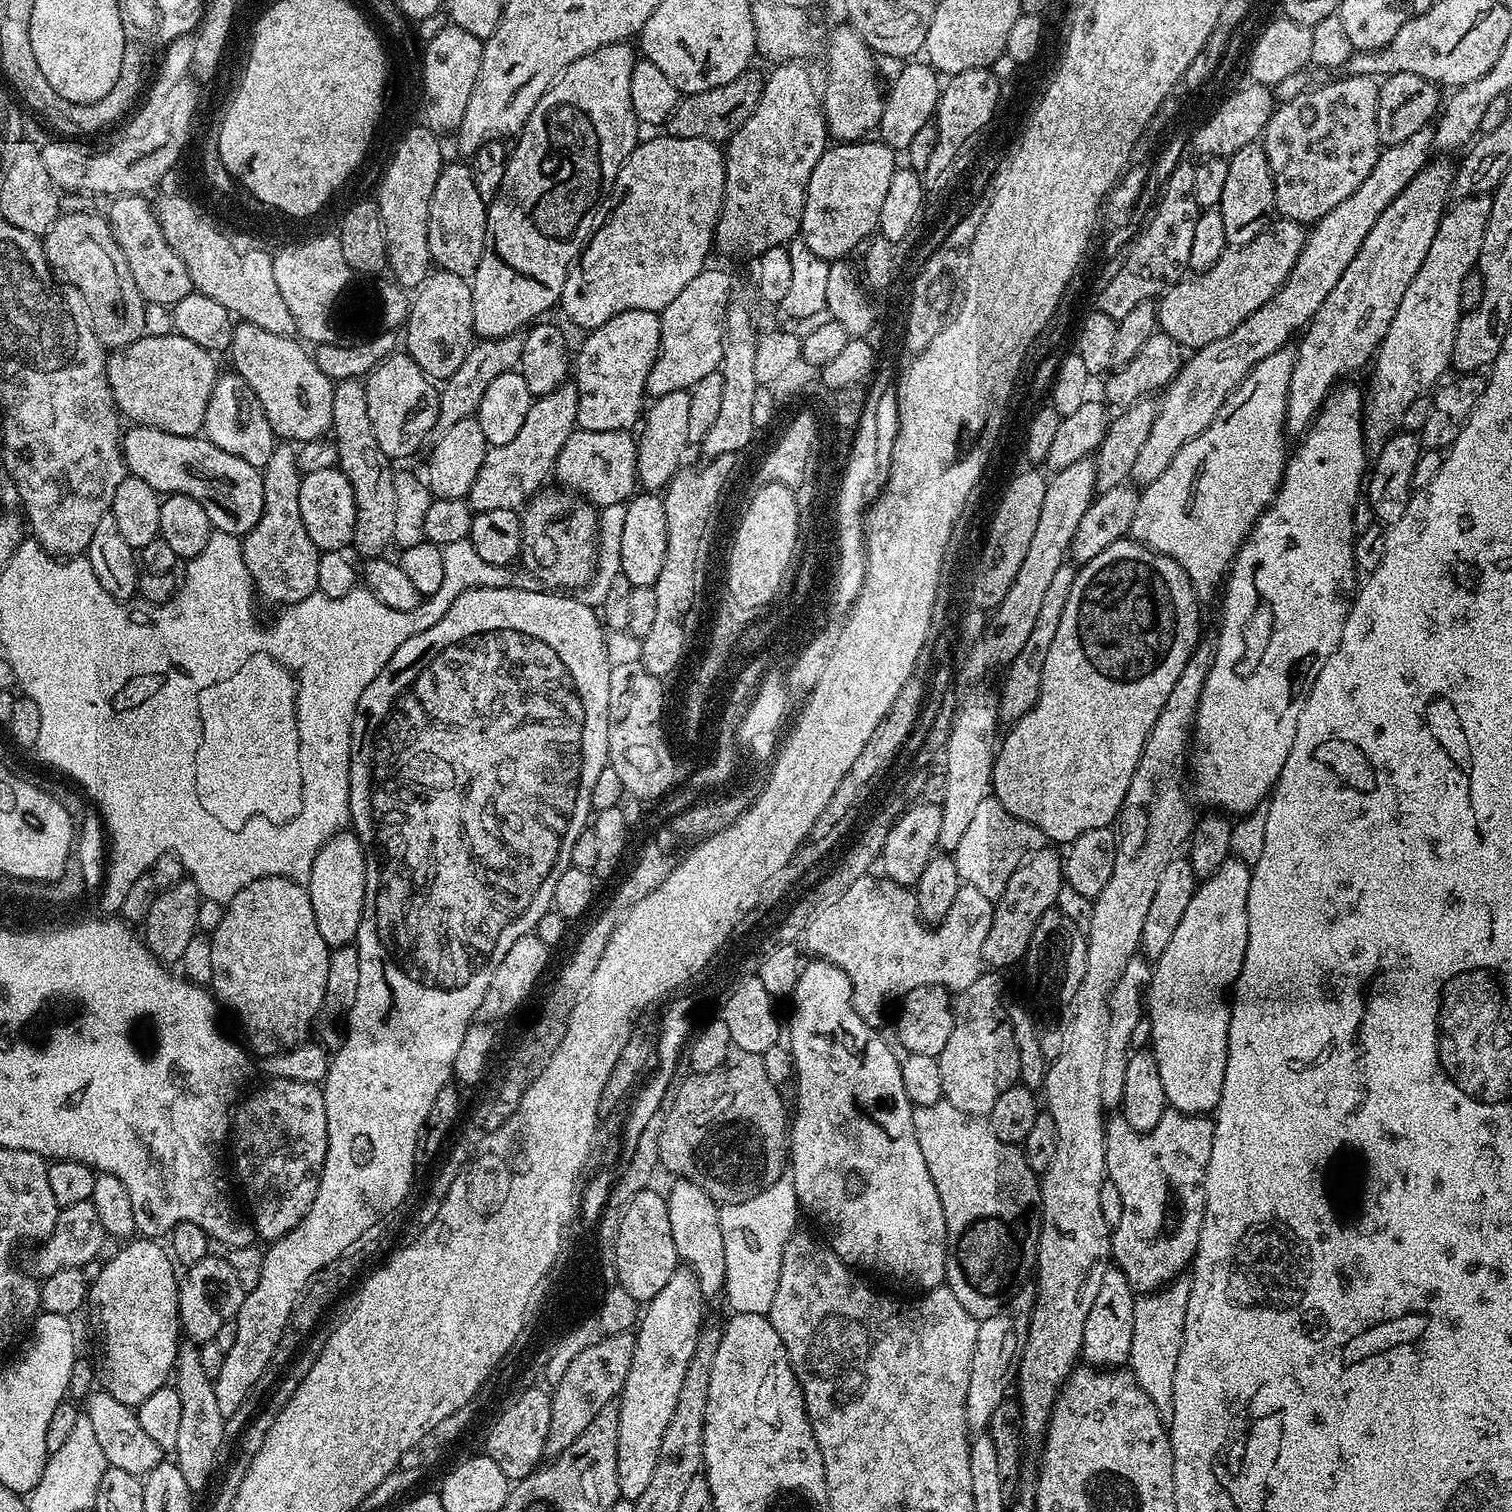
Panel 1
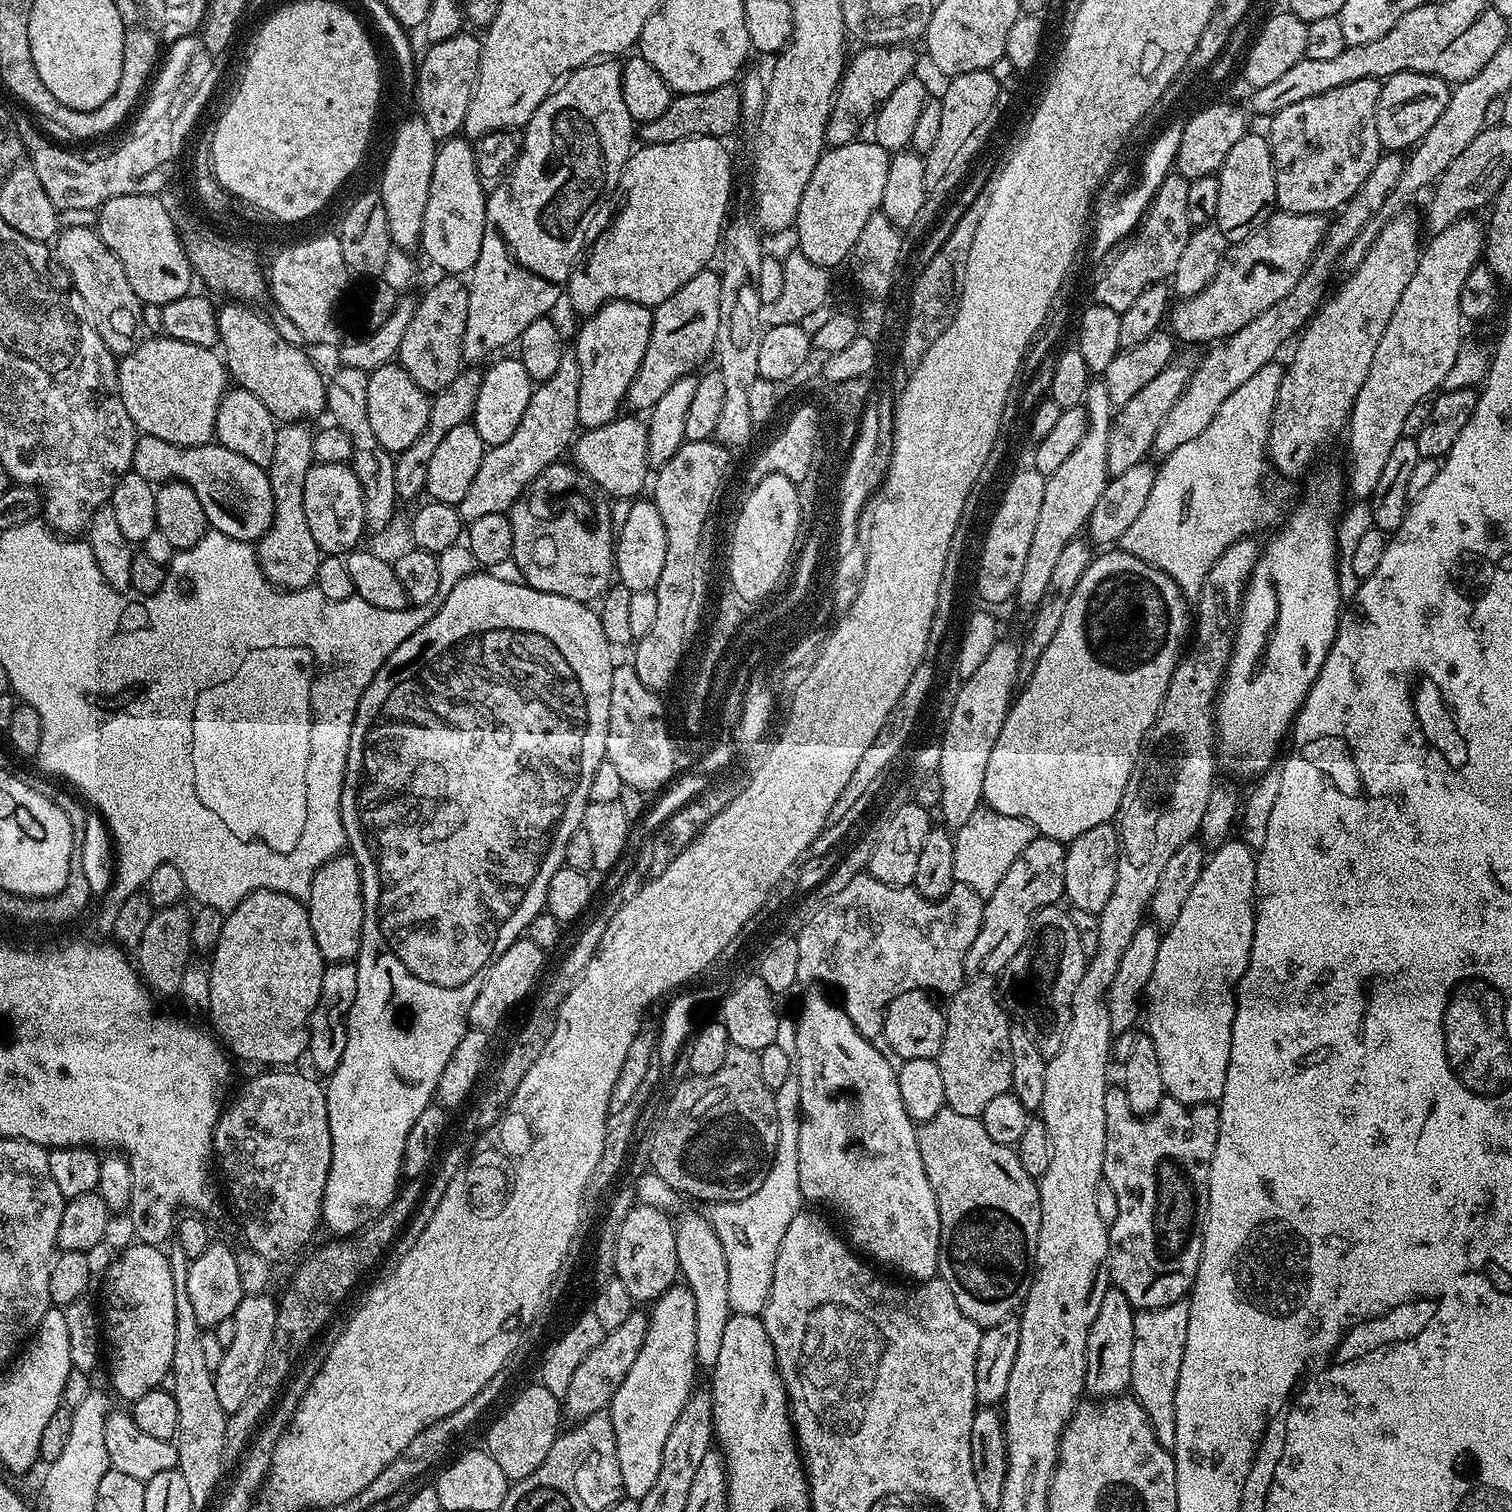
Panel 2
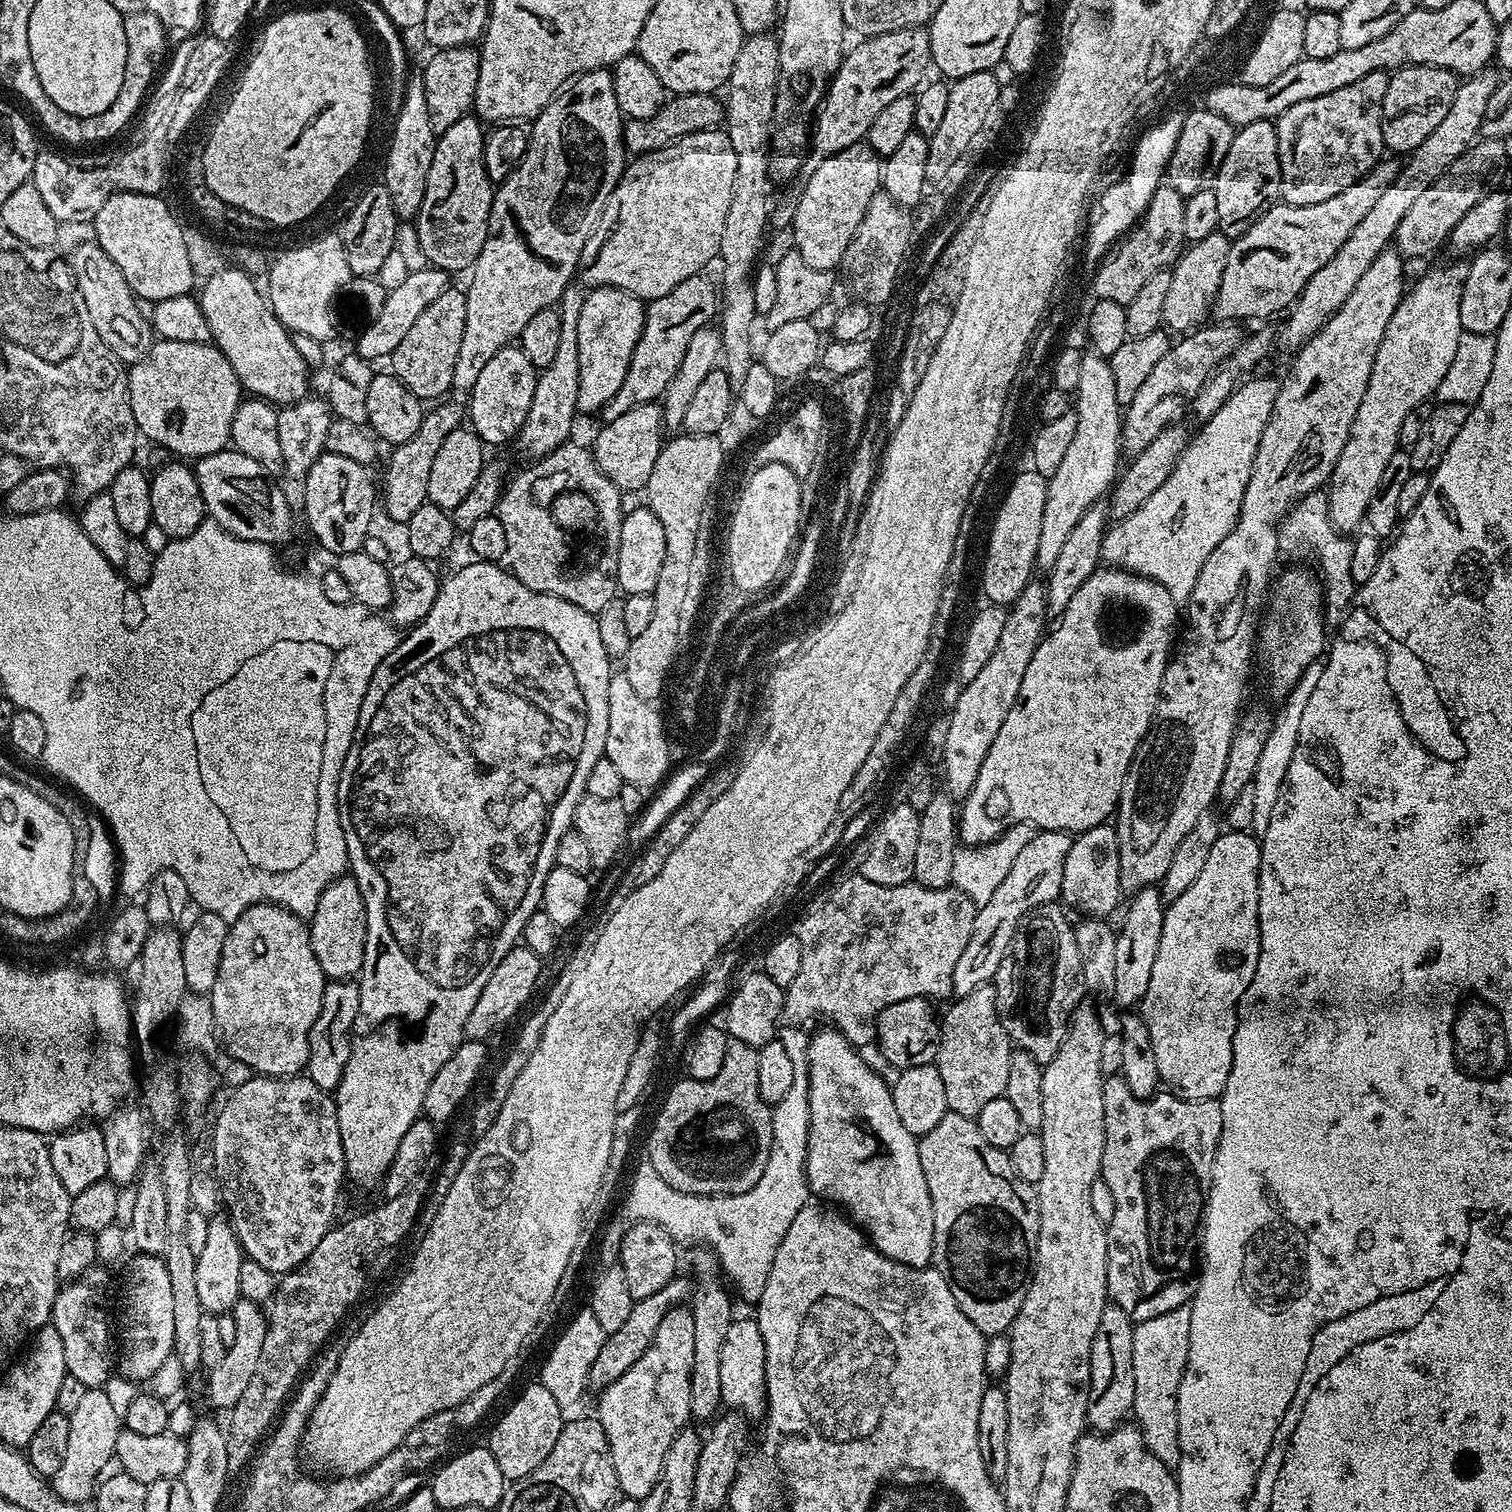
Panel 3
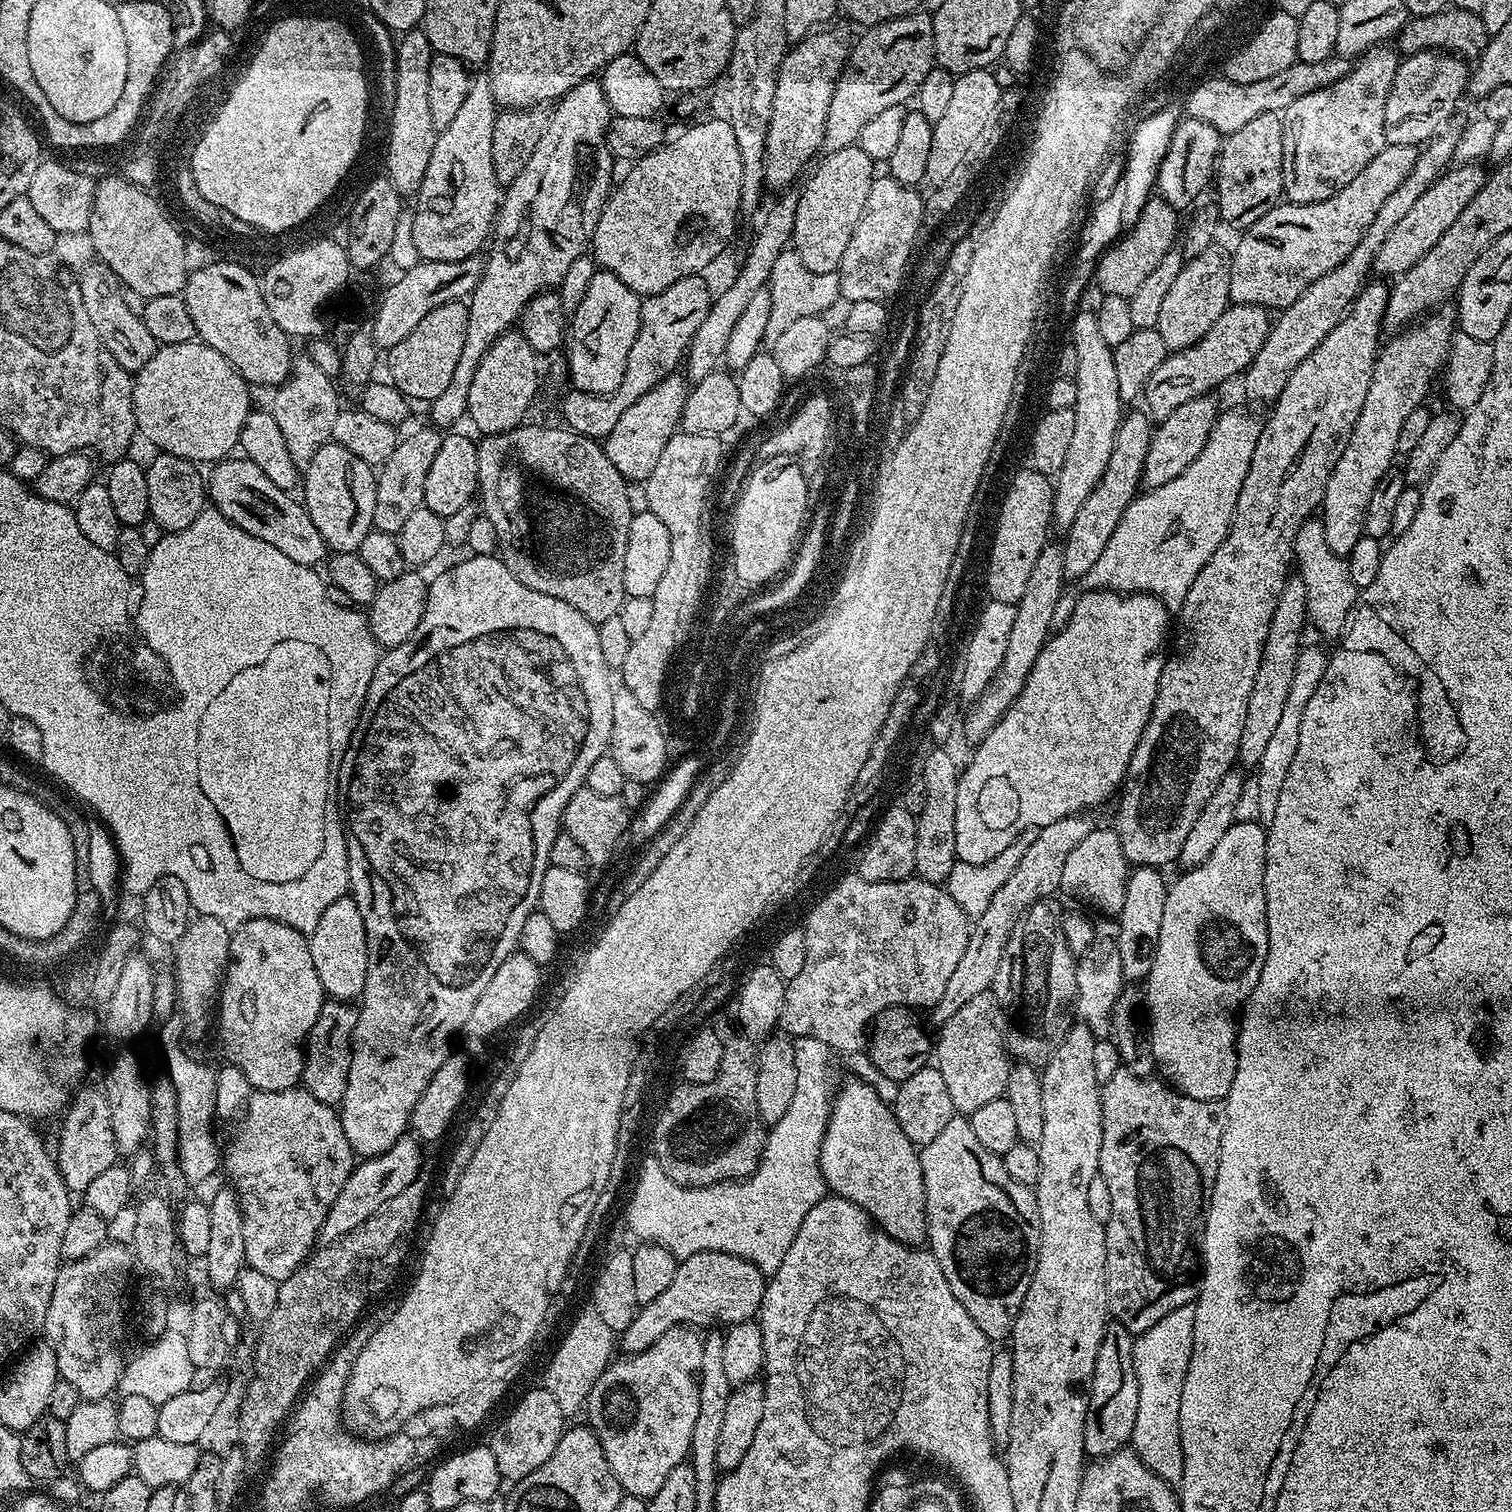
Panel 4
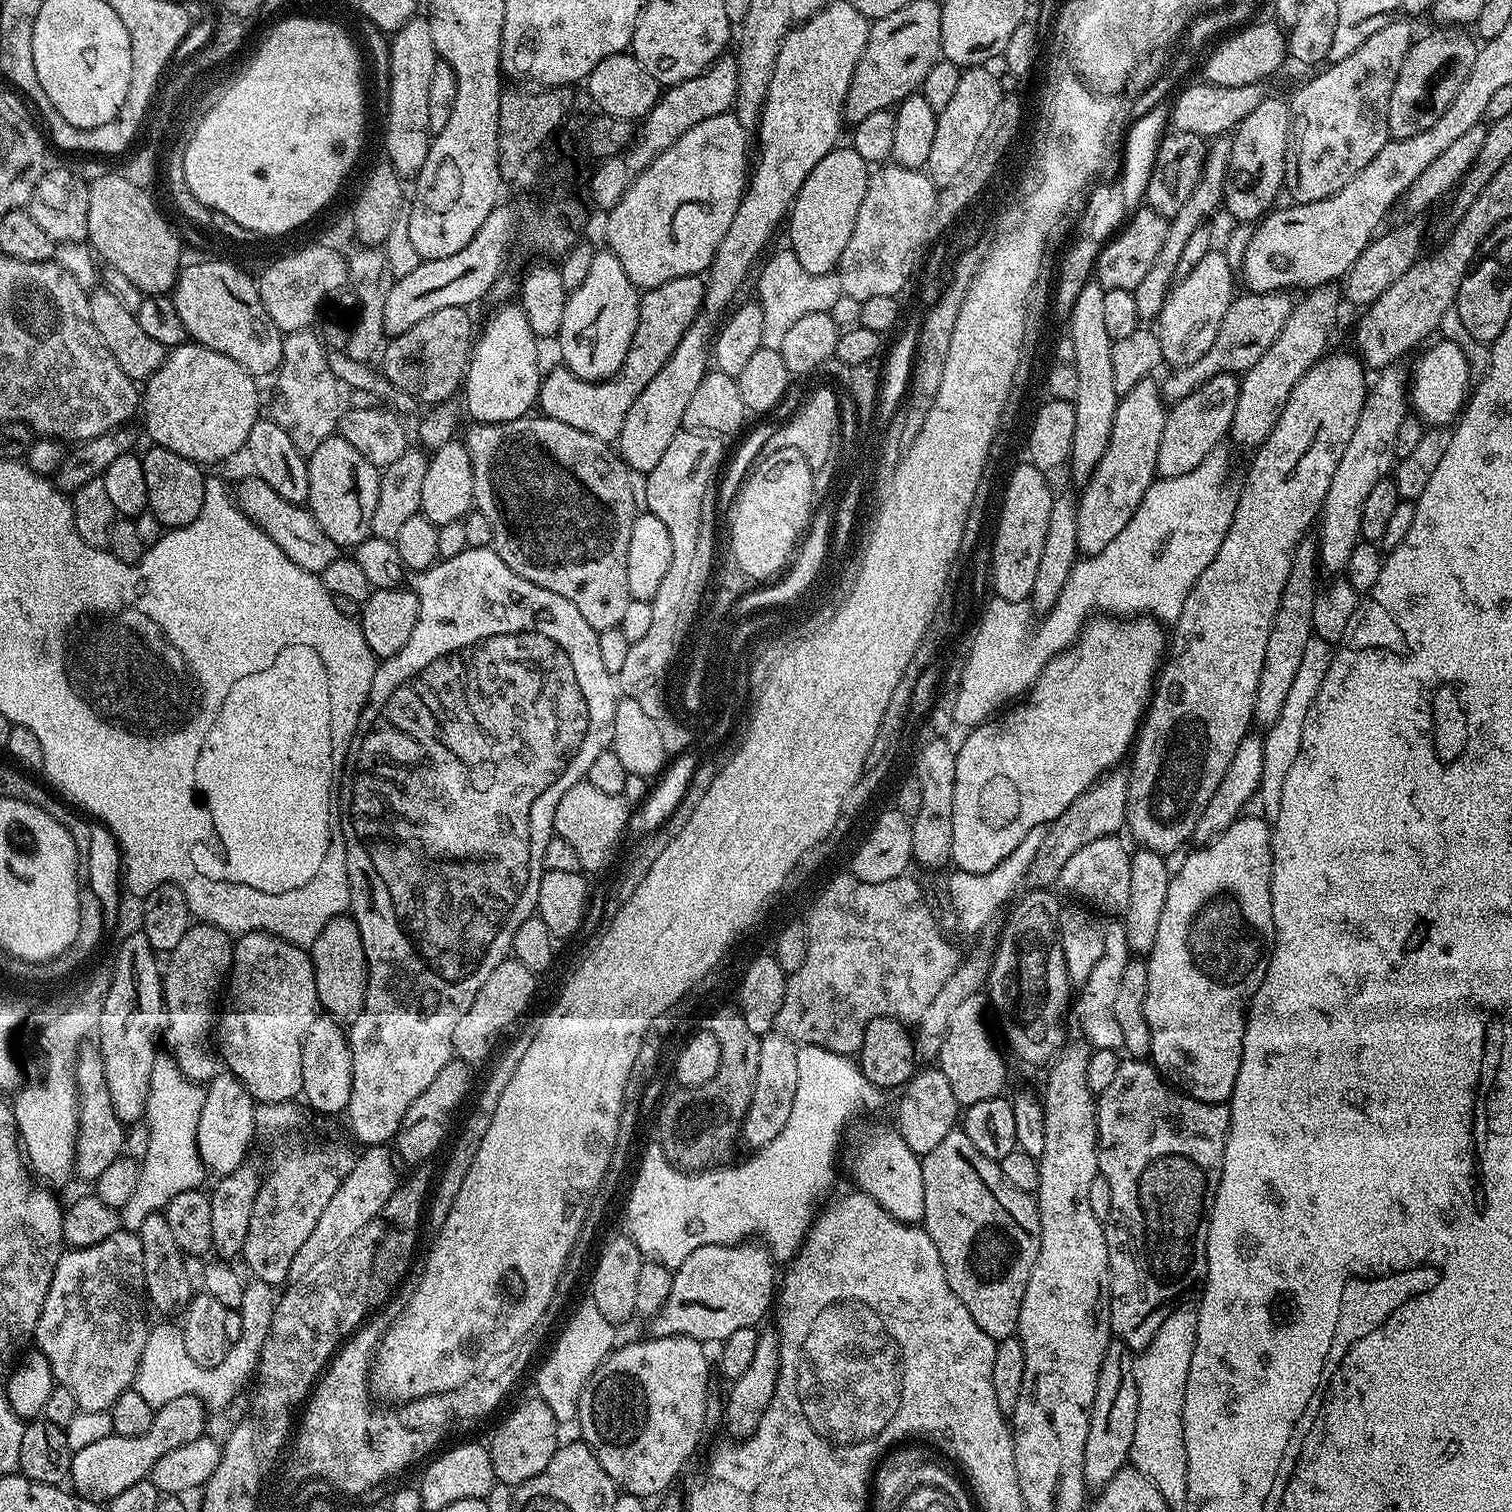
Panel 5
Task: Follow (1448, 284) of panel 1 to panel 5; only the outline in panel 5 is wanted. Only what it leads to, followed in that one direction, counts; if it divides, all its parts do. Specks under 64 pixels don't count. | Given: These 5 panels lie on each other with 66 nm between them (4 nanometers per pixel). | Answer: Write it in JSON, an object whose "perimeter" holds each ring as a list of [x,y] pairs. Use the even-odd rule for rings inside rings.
{"perimeter":[[[1389,366],[1377,376],[1380,377],[1376,385],[1371,385],[1364,399],[1362,414],[1358,414],[1358,426],[1354,426],[1354,434],[1350,442],[1346,442],[1346,450],[1342,450],[1342,462],[1338,462],[1334,478],[1330,478],[1330,490],[1326,490],[1324,506],[1320,509],[1318,564],[1323,571],[1325,568],[1328,572],[1343,573],[1347,569],[1350,554],[1354,554],[1361,539],[1362,502],[1366,502],[1373,486],[1385,479],[1394,468],[1394,438],[1410,408],[1410,376],[1400,366]]]}

